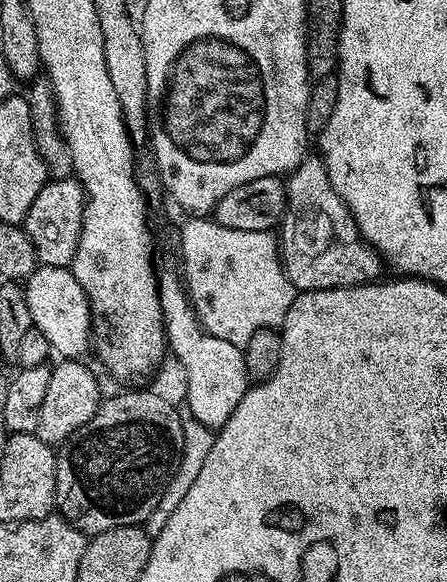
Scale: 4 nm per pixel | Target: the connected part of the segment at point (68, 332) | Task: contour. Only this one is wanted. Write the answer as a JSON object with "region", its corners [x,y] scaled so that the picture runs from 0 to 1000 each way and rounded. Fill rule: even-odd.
{"region":[[[154,459],[76,460],[67,478],[56,481],[54,498],[63,517],[63,538],[76,553],[74,562],[89,565],[107,579],[114,598],[132,603],[139,617],[181,619],[206,589],[206,557],[201,552],[201,519],[179,497],[166,467]]]}

